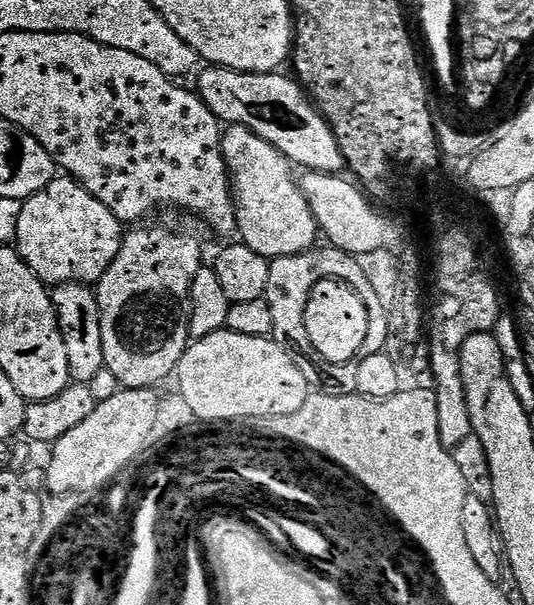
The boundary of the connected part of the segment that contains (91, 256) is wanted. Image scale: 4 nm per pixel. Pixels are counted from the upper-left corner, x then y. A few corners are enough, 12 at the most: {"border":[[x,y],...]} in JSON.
{"border":[[56,176],[22,202],[16,249],[53,288],[97,284],[124,224]]}

